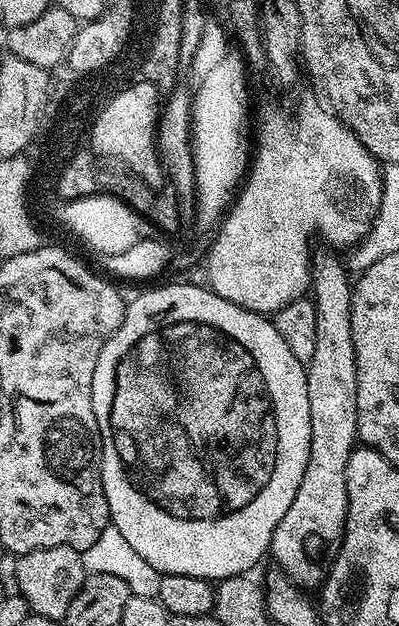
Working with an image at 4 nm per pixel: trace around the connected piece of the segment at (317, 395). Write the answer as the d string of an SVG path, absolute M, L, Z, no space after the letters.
M325 250L319 255L317 252L310 264L316 309L316 353L312 353L312 361L305 364L310 414L308 465L304 469L304 481L300 481L300 489L296 489L296 497L292 497L292 505L288 513L284 513L284 521L280 521L276 533L272 533L269 549L272 559L274 555L278 562L275 564L303 589L317 588L325 580L324 564L338 554L342 544L348 509L348 457L359 442L356 349L352 345L350 320L352 279L347 264L343 260L341 263L333 250Z

